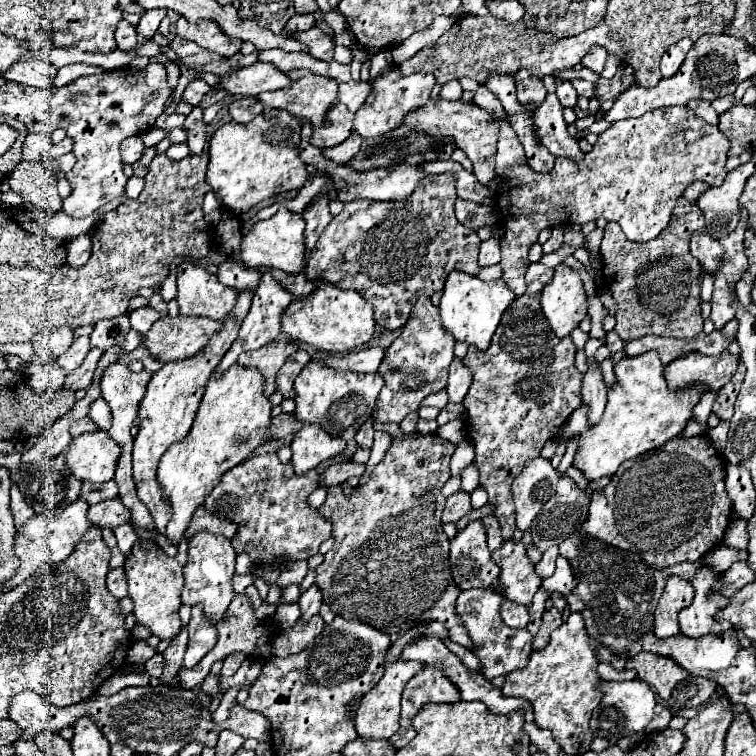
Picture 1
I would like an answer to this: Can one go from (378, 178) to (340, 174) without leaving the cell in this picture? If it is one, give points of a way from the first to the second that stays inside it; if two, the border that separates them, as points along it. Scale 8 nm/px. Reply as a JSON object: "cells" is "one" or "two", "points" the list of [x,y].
{"cells":"one","points":[[359,180]]}

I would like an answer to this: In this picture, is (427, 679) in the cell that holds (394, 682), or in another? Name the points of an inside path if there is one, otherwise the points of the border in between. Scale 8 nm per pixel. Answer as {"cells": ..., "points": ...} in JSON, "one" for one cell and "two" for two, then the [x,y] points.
{"cells":"two","points":[[389,740],[397,733],[400,727],[399,720],[403,691],[407,683],[418,672],[421,672],[426,664]]}

